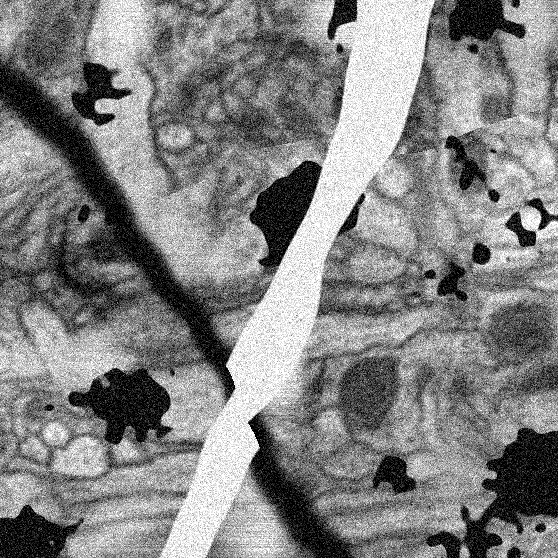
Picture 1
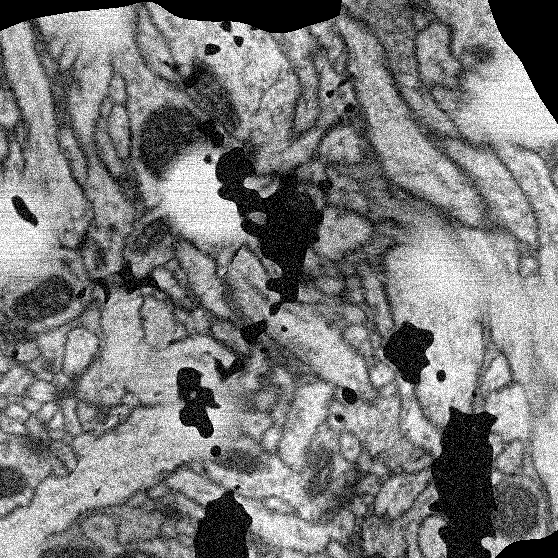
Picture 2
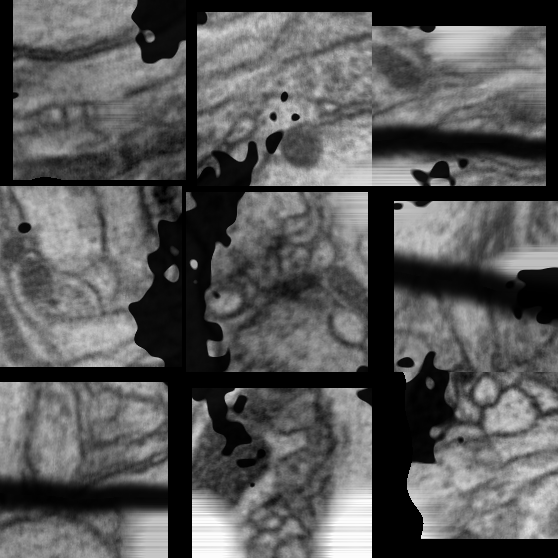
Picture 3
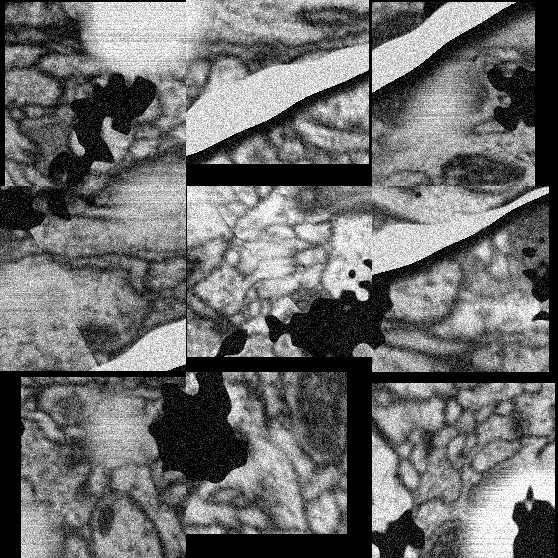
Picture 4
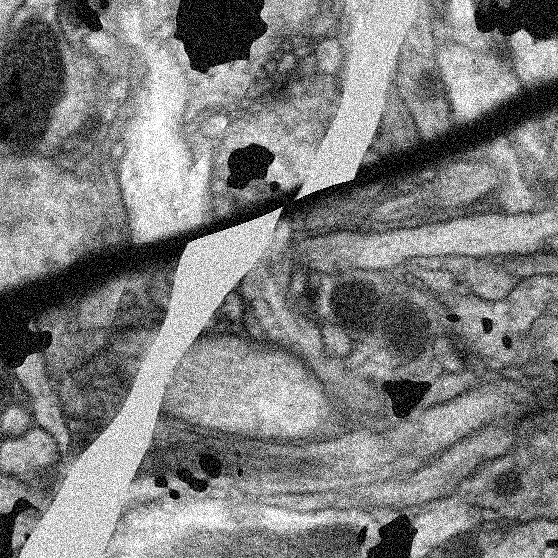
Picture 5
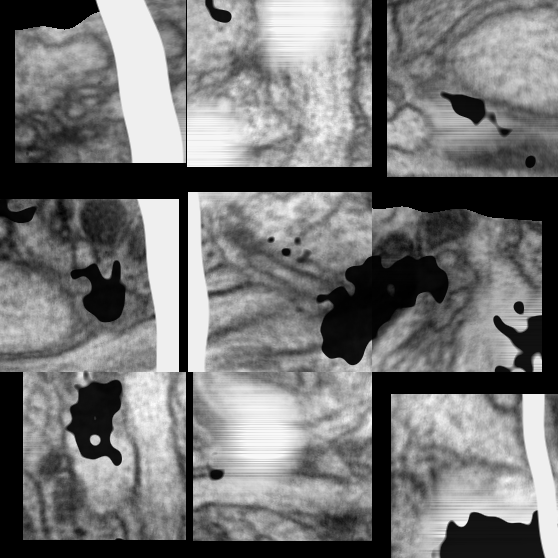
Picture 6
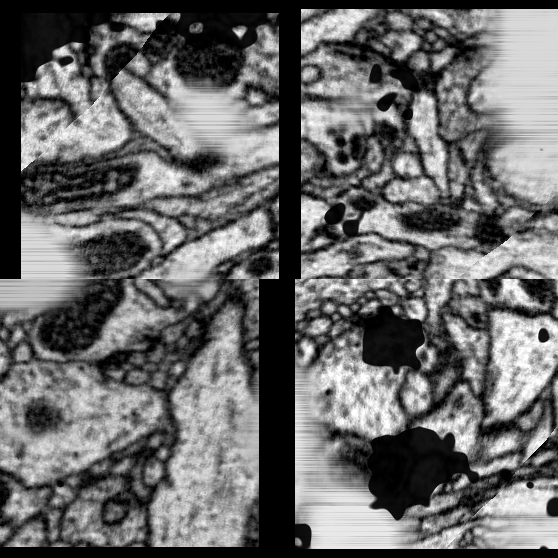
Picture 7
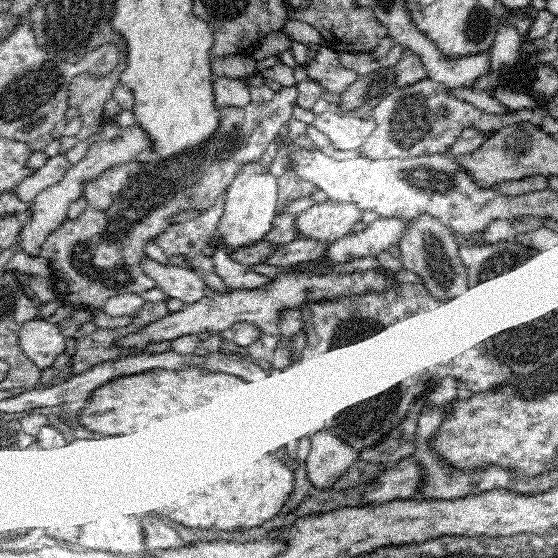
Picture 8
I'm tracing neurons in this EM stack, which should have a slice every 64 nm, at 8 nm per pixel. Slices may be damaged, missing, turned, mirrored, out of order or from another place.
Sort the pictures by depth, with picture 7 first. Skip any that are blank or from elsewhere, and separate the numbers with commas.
7, 5, 6, 3, 1, 2, 8, 4

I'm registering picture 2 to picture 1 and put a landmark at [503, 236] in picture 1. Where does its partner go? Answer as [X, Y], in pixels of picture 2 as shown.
[87, 231]

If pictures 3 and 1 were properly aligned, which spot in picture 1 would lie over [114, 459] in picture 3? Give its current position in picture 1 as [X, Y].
[346, 298]

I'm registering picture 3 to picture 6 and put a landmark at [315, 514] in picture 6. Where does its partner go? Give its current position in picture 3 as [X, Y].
[504, 103]

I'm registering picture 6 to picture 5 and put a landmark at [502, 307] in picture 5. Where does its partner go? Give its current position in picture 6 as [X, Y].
[295, 203]

